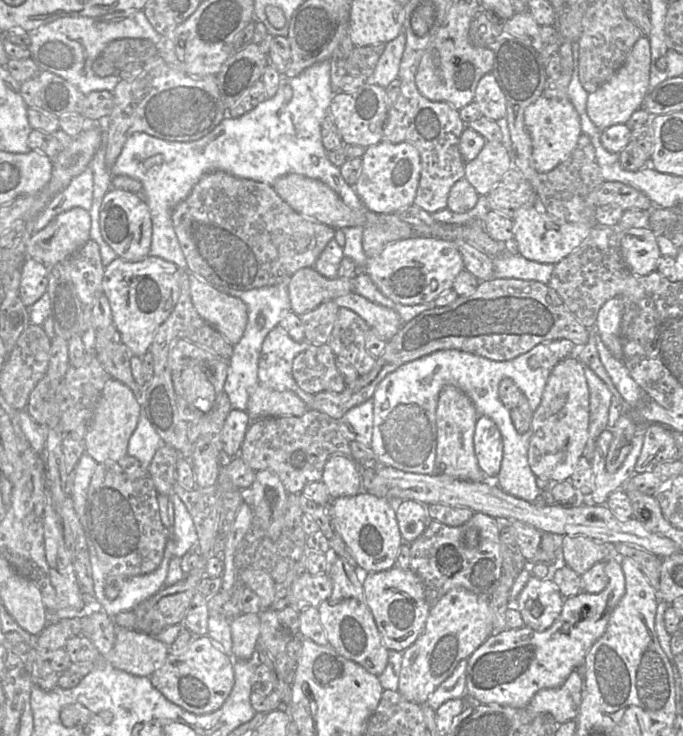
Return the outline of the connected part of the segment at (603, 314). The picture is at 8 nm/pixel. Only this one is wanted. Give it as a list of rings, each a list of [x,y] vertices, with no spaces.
[[[620,297],[607,300],[600,308],[594,329],[599,333],[610,354],[618,360],[623,359],[620,338],[623,303]]]

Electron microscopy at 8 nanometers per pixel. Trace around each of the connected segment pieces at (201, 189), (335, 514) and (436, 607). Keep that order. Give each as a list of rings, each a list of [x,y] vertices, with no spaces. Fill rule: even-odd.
[[[212,171],[203,175],[195,184],[190,194],[174,208],[171,219],[180,248],[187,262],[187,271],[210,286],[221,286],[235,290],[251,290],[274,286],[283,282],[287,282],[288,286],[288,280],[295,272],[302,268],[313,268],[327,244],[334,239],[336,231],[336,229],[320,223],[316,219],[304,217],[294,211],[277,195],[271,185],[250,179],[238,178],[223,171]]]
[[[366,491],[332,499],[330,504],[333,526],[361,568],[367,572],[379,572],[395,566],[399,549],[405,543],[399,529],[395,505],[386,498]]]
[[[460,587],[449,590],[430,607],[423,632],[403,652],[398,691],[408,701],[425,704],[457,666],[467,660],[491,634],[492,618],[488,599]]]

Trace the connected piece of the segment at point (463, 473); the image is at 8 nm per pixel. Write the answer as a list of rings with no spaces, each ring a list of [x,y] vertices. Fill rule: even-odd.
[[[446,385],[441,389],[436,409],[437,446],[435,472],[437,474],[470,482],[491,481],[479,467],[475,455],[474,432],[478,416],[479,414],[473,402],[460,389],[452,385]]]

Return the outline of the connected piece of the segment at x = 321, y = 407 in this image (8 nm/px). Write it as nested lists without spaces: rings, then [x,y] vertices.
[[[491,278],[480,281],[476,291],[469,296],[458,296],[449,305],[434,307],[403,324],[399,331],[387,342],[383,353],[376,358],[375,365],[354,383],[345,386],[342,392],[320,392],[313,395],[309,410],[316,410],[339,420],[346,412],[372,398],[379,383],[403,364],[425,355],[447,349],[455,349],[482,356],[493,361],[509,361],[527,353],[536,345],[557,339],[567,339],[576,346],[584,346],[590,338],[590,329],[583,326],[565,307],[555,290],[547,285],[520,279]]]

